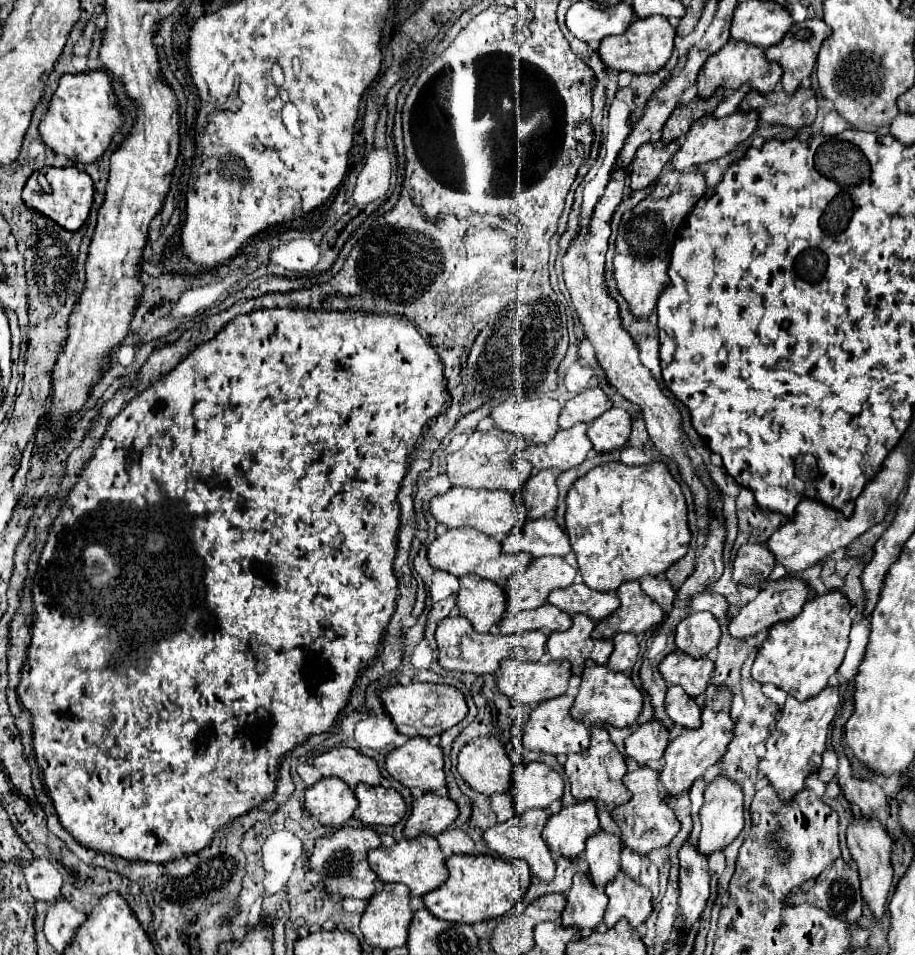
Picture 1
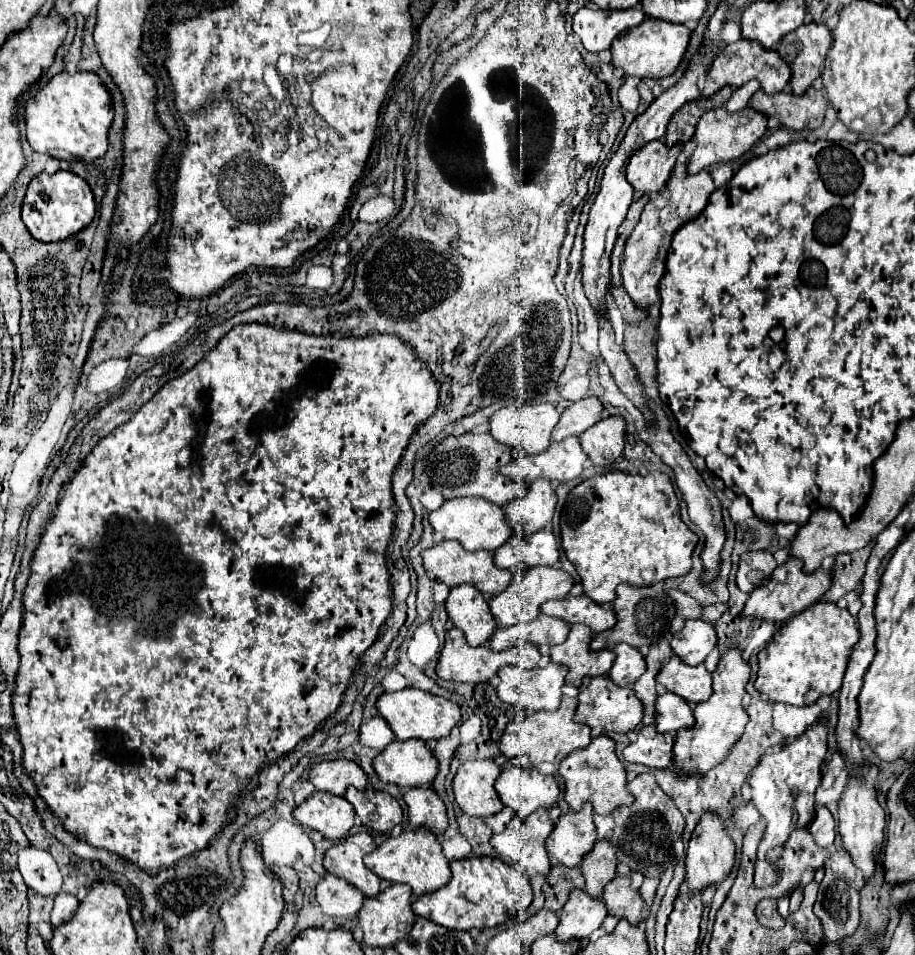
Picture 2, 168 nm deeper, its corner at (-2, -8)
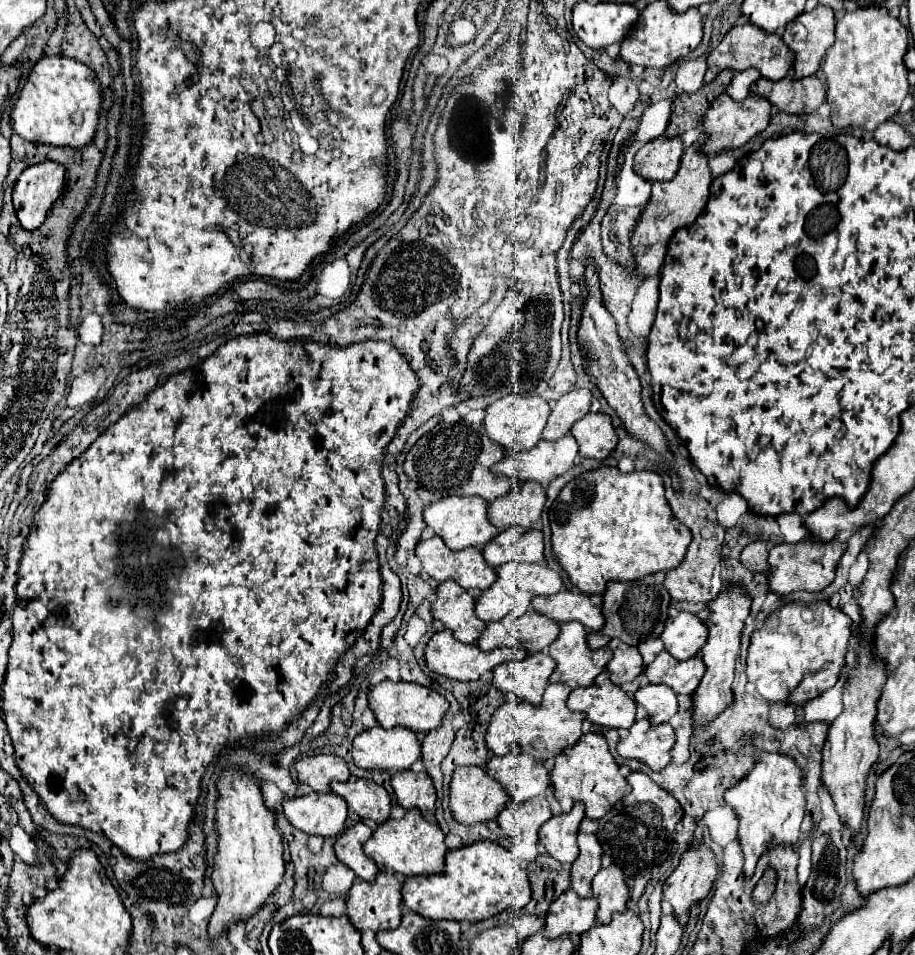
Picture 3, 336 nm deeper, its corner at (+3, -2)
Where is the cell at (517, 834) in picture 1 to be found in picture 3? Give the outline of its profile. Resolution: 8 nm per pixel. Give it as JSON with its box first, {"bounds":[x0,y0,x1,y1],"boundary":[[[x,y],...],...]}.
{"bounds":[496,796,552,862],"boundary":[[[534,796],[522,804],[506,804],[496,816],[504,836],[510,840],[508,849],[514,850],[526,862],[538,856],[538,828],[552,818],[550,804],[544,796]]]}

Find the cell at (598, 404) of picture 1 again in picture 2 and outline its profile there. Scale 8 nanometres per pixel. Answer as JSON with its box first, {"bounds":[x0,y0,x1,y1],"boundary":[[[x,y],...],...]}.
{"bounds":[551,396,603,440],"boundary":[[[589,396],[571,404],[569,408],[565,408],[565,412],[561,414],[561,420],[553,428],[551,440],[563,440],[567,436],[583,434],[587,428],[591,428],[603,418],[601,412],[603,412],[603,404],[595,396]]]}

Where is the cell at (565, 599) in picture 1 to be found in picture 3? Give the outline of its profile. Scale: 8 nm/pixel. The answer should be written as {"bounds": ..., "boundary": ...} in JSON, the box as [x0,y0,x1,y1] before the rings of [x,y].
{"bounds":[532,590,604,632],"boundary":[[[562,590],[552,596],[536,596],[532,600],[532,608],[538,614],[544,614],[552,620],[560,622],[580,622],[590,632],[602,628],[604,616],[602,608],[590,602],[590,596],[586,594],[574,594],[568,590]]]}

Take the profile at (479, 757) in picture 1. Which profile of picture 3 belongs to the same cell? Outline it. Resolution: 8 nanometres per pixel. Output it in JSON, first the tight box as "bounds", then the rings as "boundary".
{"bounds":[450,766,508,824],"boundary":[[[480,766],[456,768],[450,782],[450,810],[460,824],[488,822],[506,806],[508,794]]]}

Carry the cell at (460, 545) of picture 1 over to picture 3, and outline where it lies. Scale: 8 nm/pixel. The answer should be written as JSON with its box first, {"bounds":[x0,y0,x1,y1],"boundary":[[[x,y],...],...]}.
{"bounds":[416,536,496,592],"boundary":[[[434,536],[426,542],[420,542],[418,548],[416,548],[416,556],[420,558],[422,562],[422,568],[424,572],[434,578],[436,582],[446,582],[446,580],[456,580],[462,588],[466,590],[472,590],[472,592],[482,592],[486,588],[490,588],[496,580],[496,570],[492,566],[486,564],[486,560],[482,558],[482,552],[476,550],[476,548],[464,548],[464,550],[458,550],[458,552],[452,552],[442,538]]]}

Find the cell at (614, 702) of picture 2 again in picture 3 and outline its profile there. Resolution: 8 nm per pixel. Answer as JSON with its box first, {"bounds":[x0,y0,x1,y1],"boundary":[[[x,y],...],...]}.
{"bounds":[566,672,636,728],"boundary":[[[606,672],[598,674],[592,686],[574,688],[570,692],[566,704],[570,710],[584,712],[592,724],[600,724],[600,726],[608,726],[608,728],[630,728],[636,718],[636,702],[620,686],[612,684],[610,678],[606,676]]]}

